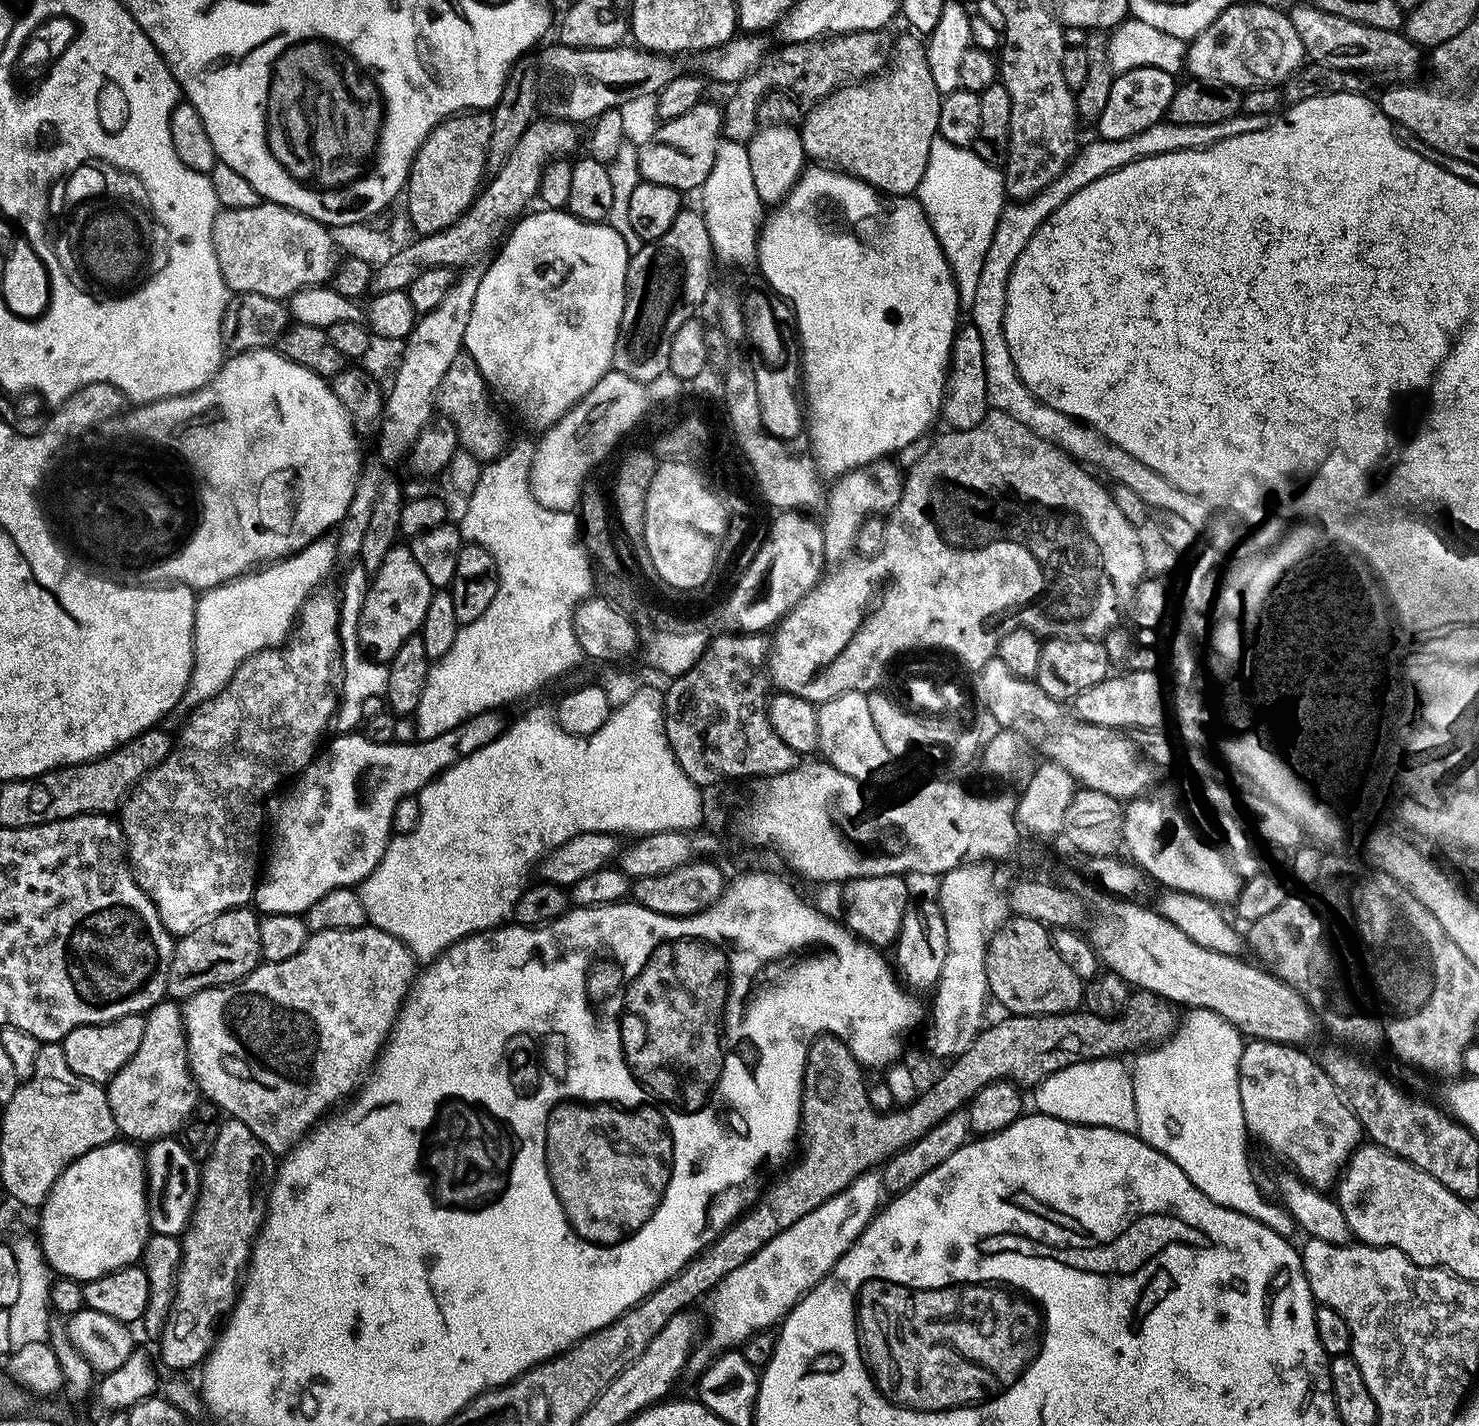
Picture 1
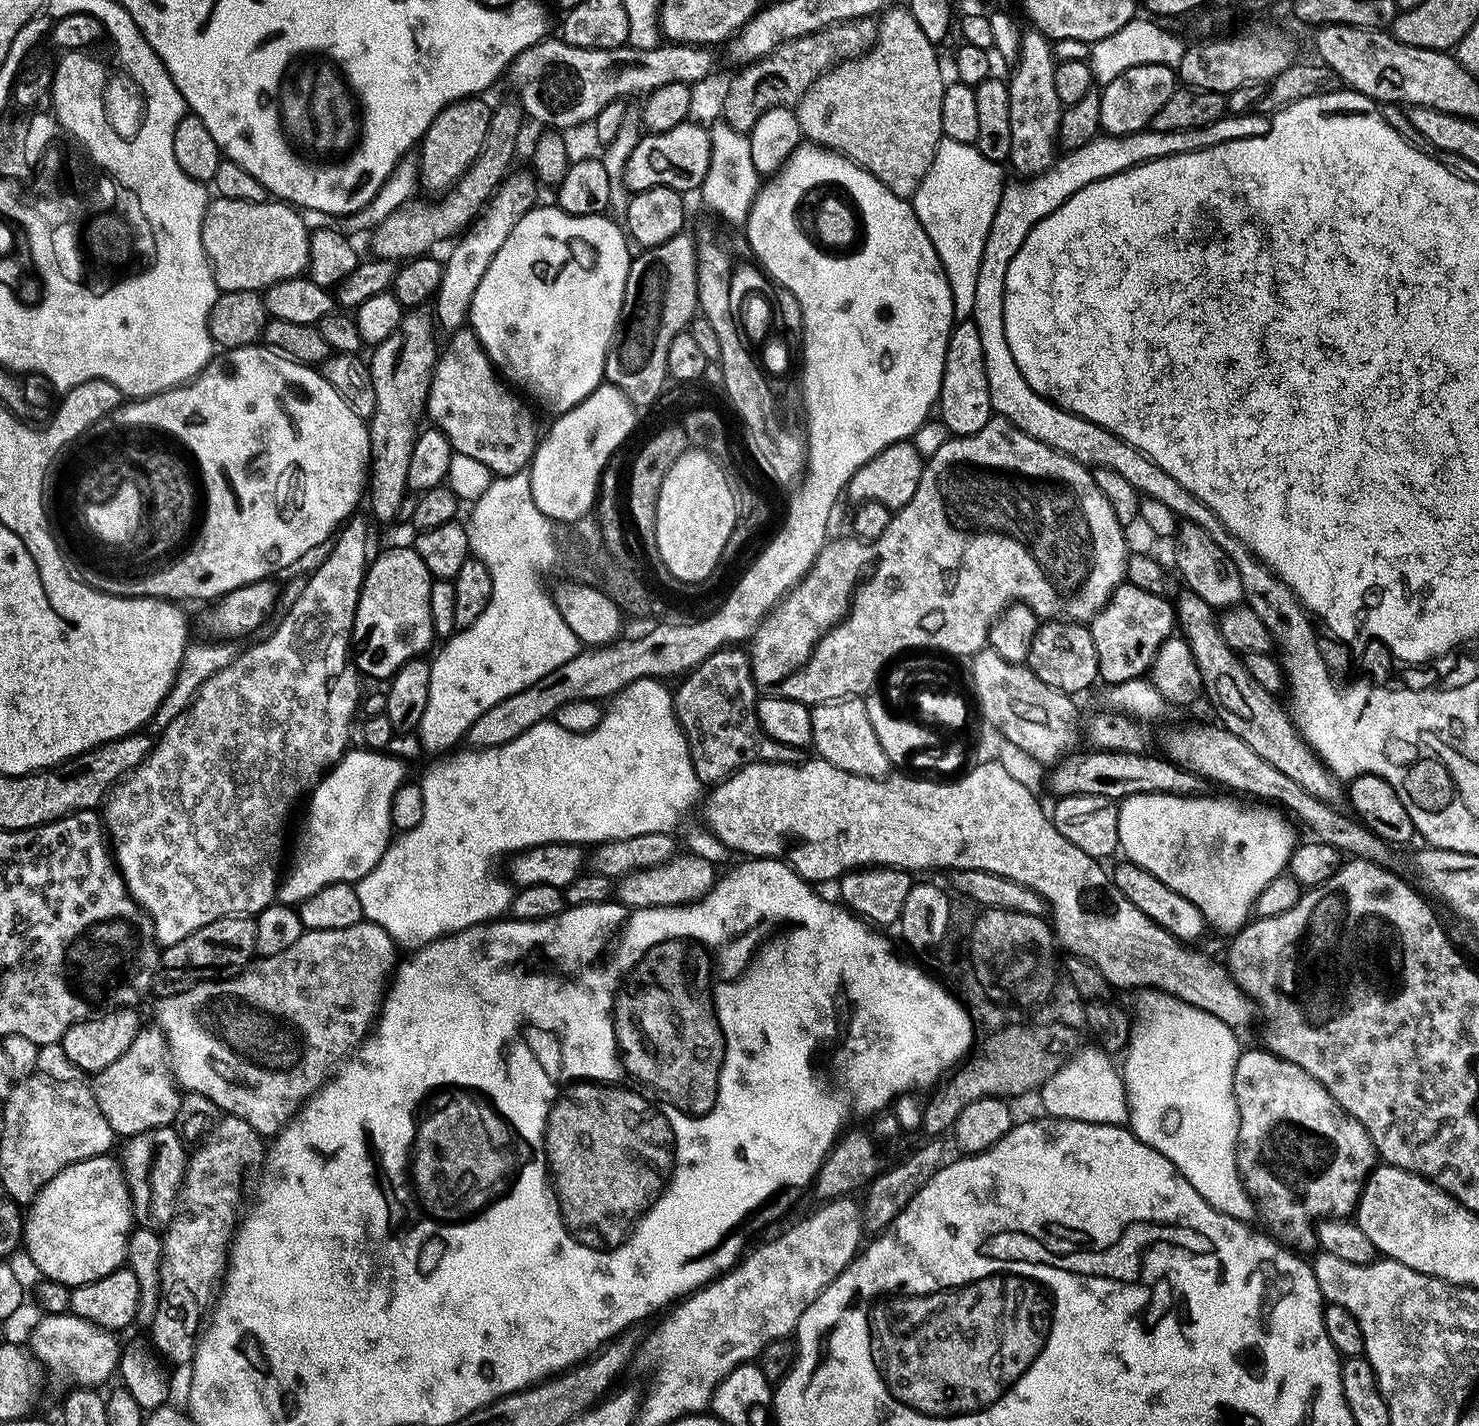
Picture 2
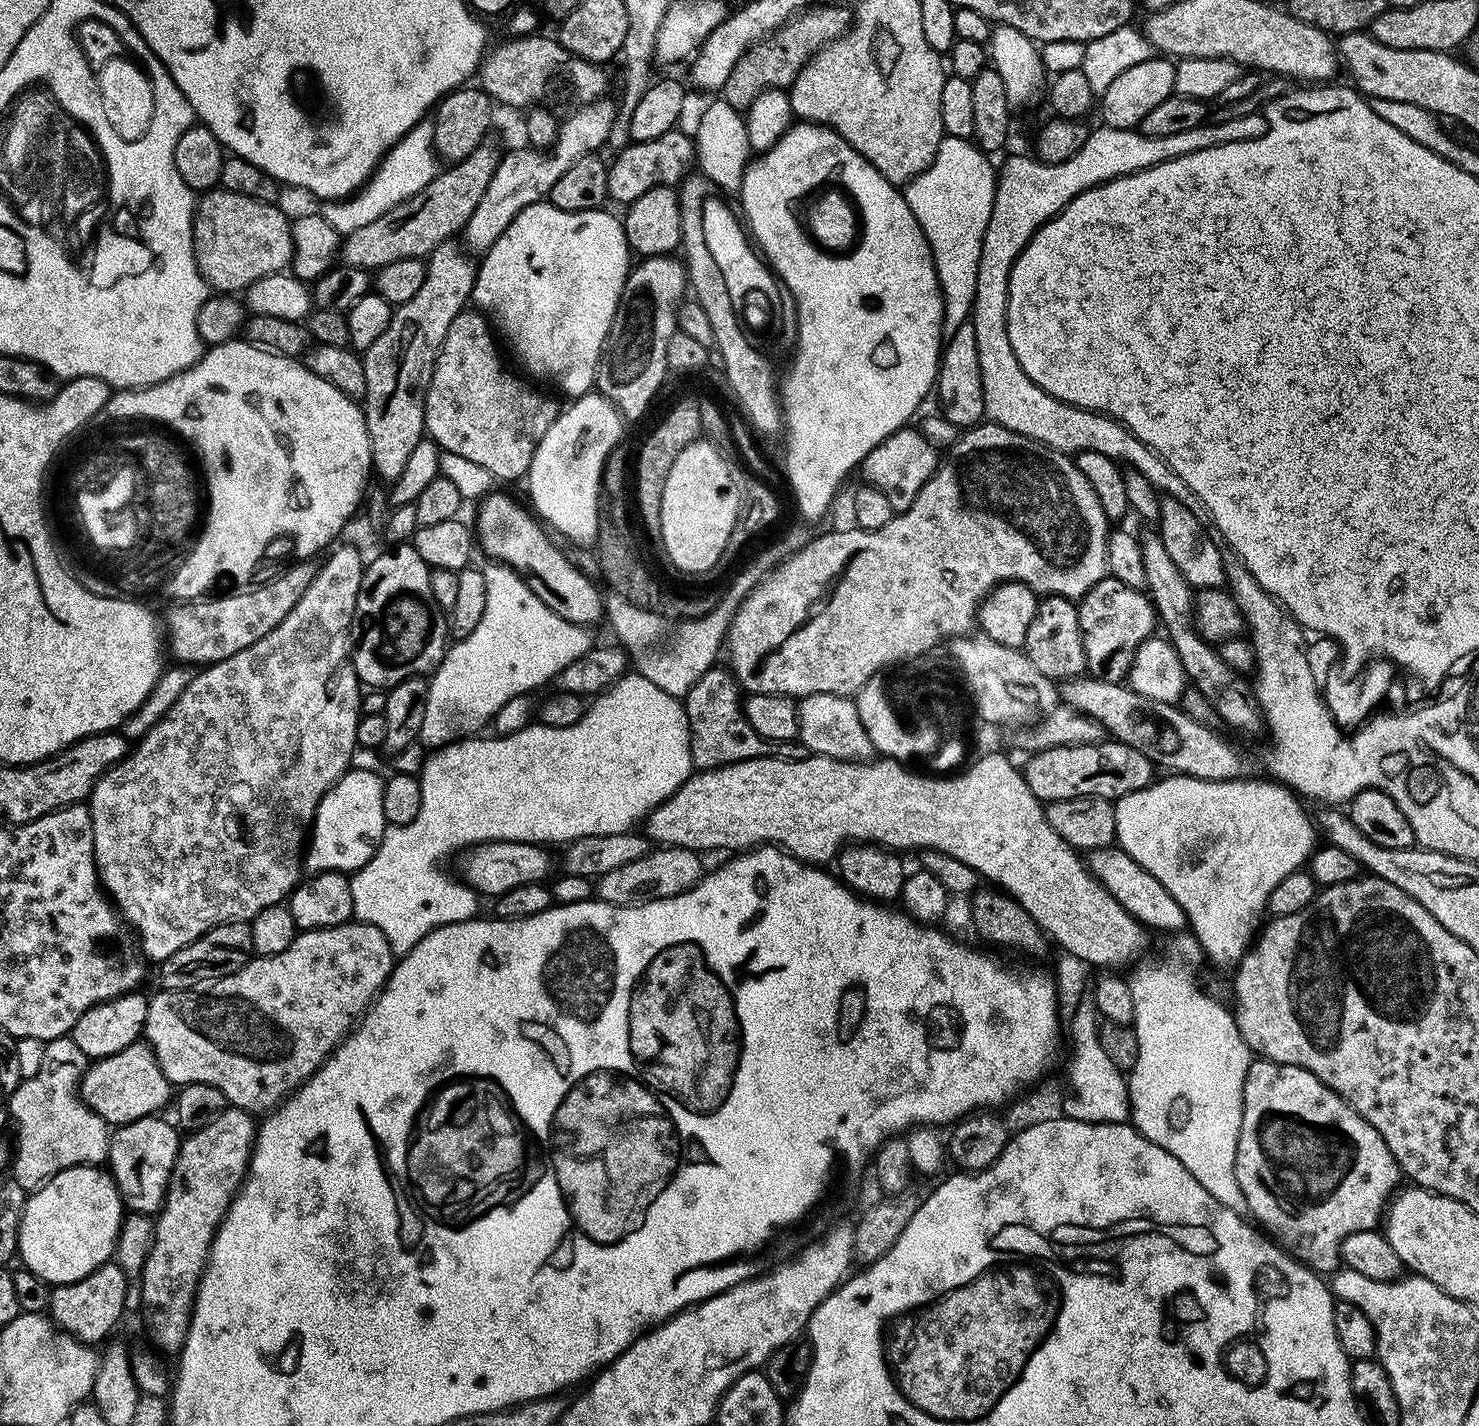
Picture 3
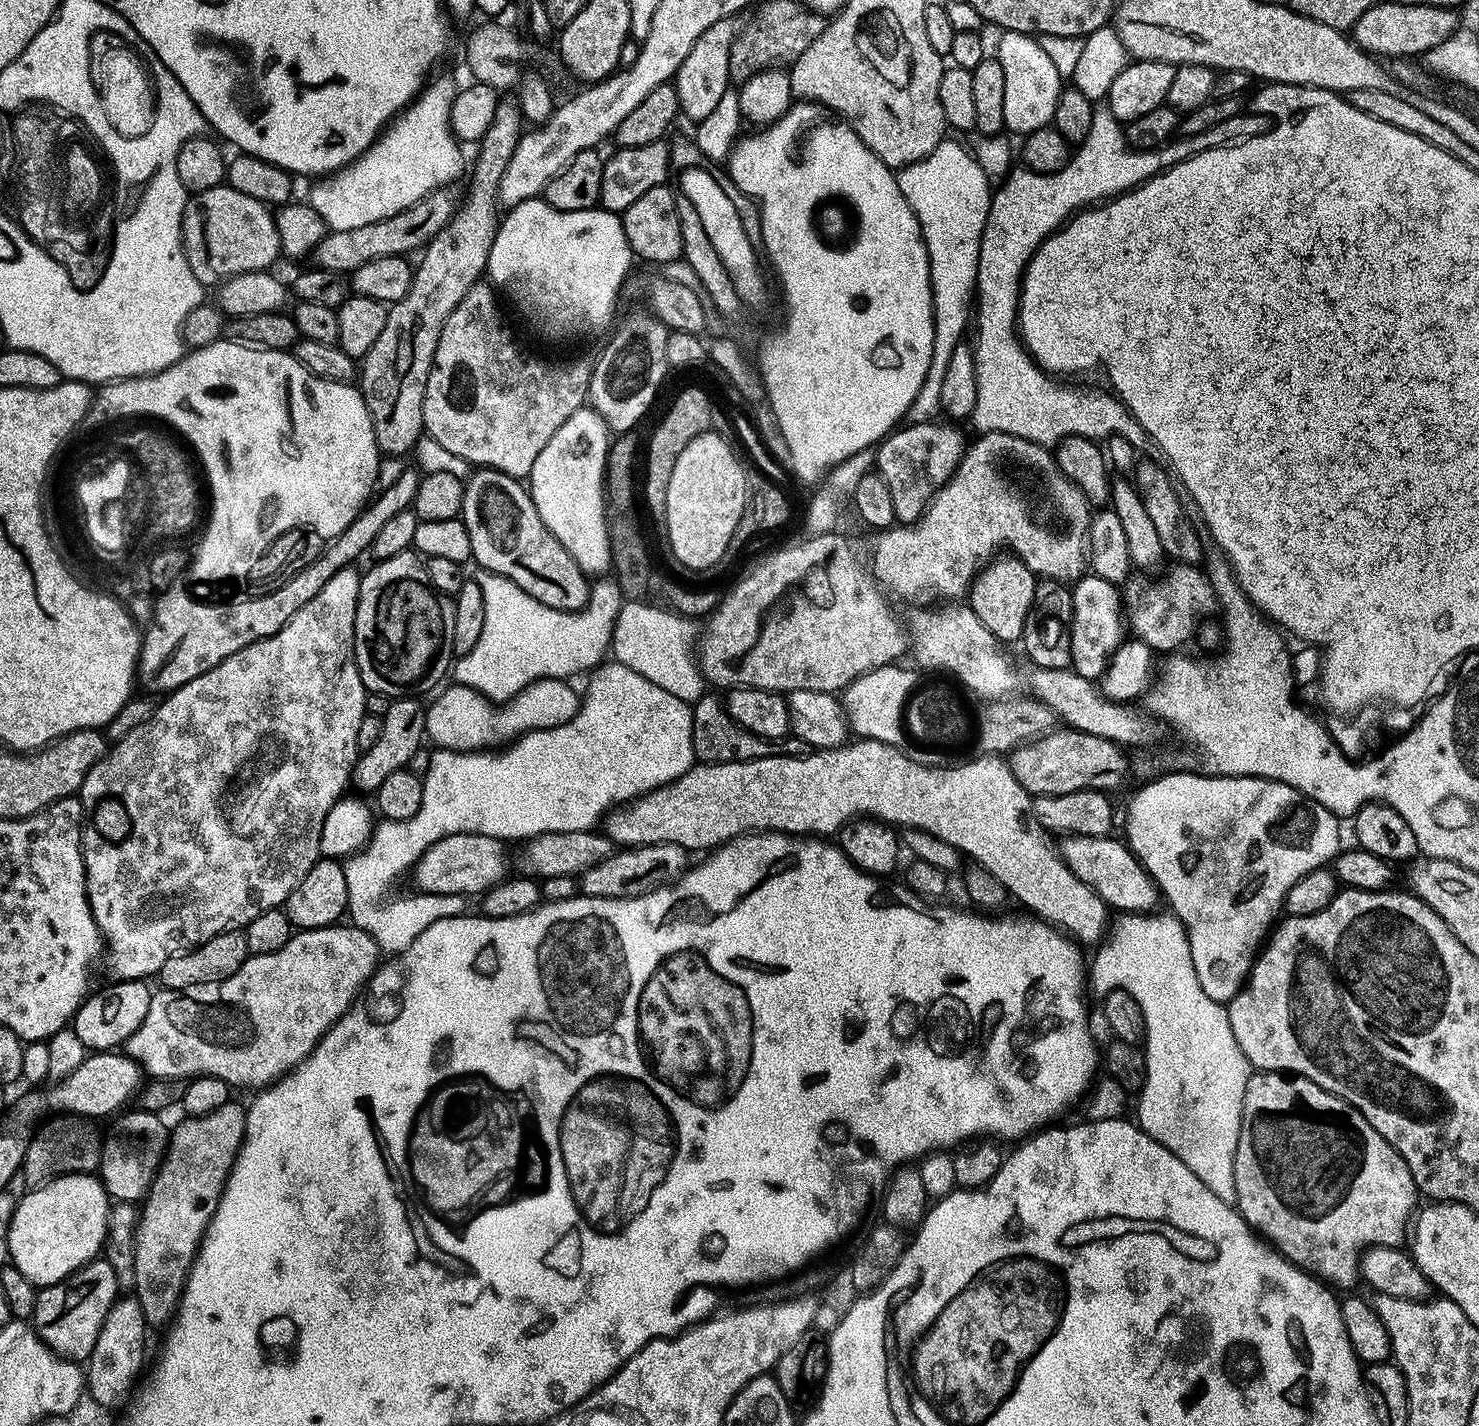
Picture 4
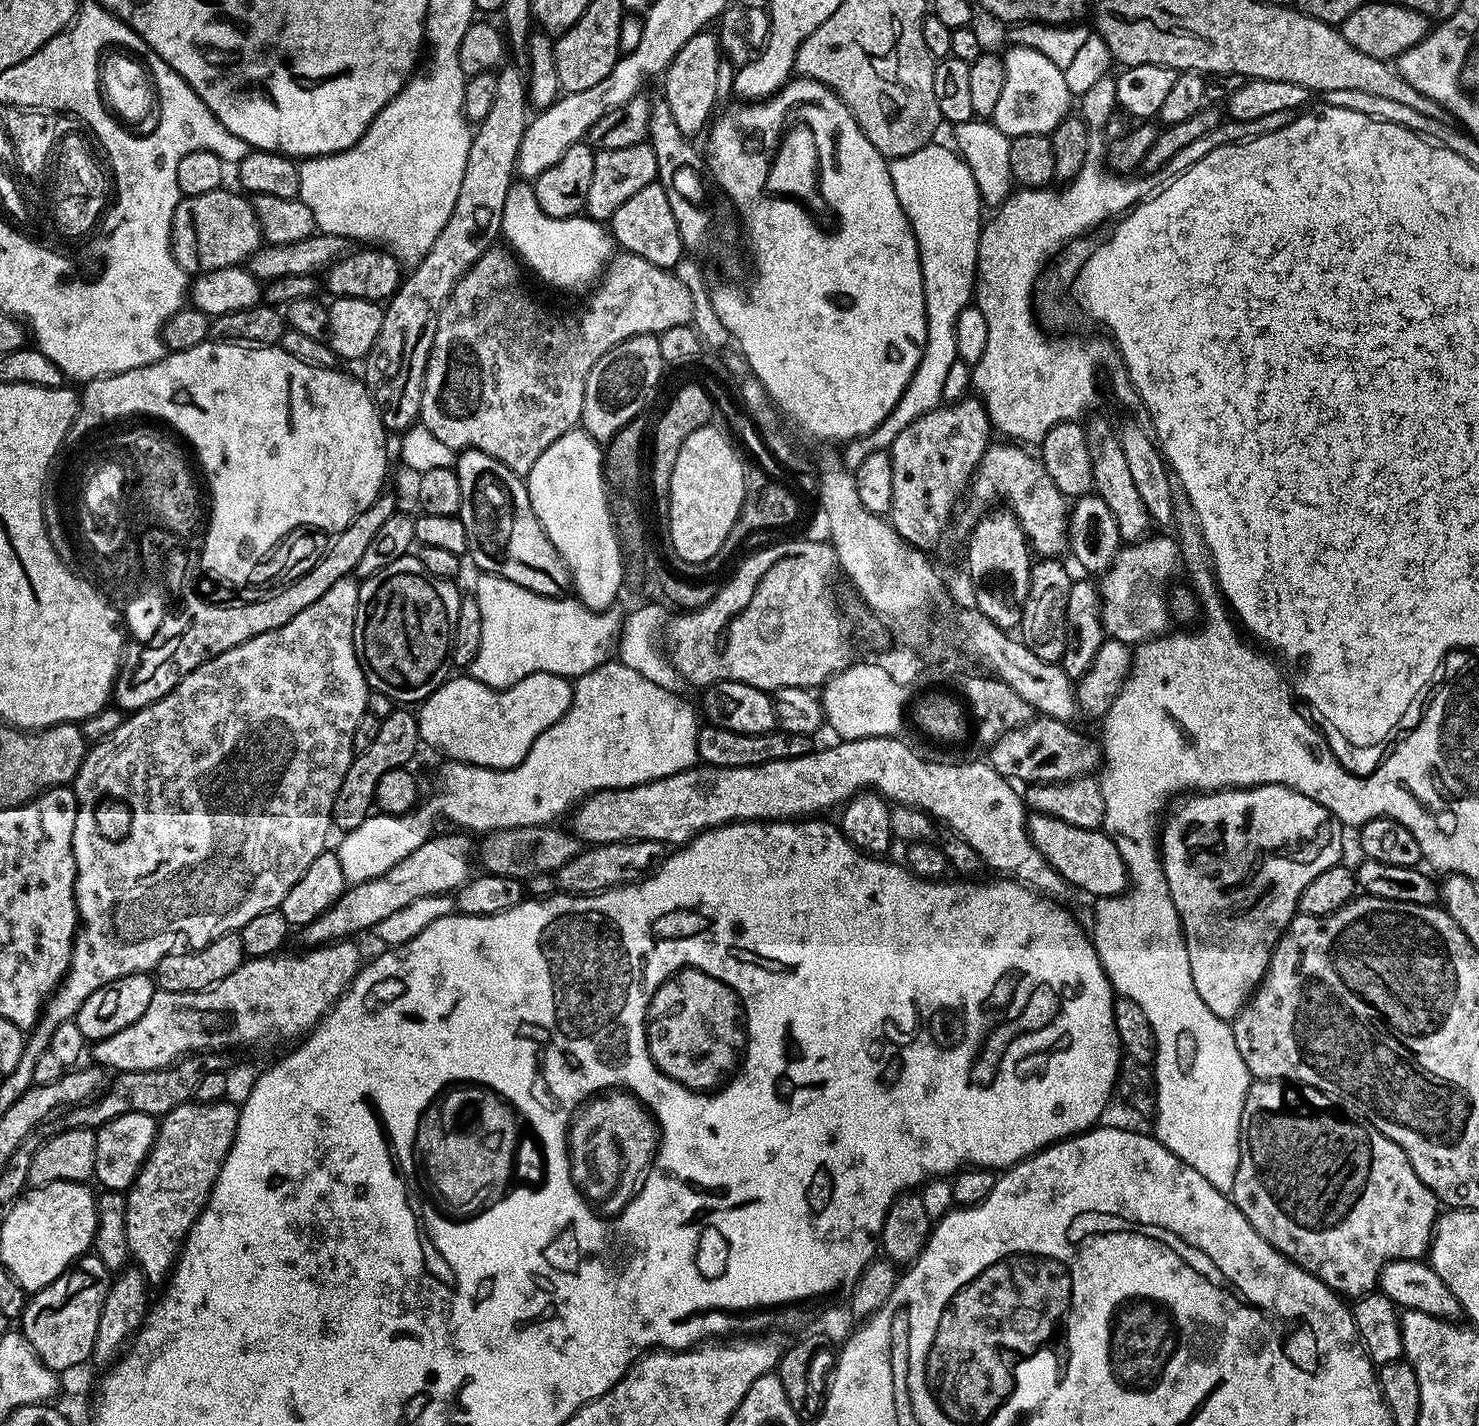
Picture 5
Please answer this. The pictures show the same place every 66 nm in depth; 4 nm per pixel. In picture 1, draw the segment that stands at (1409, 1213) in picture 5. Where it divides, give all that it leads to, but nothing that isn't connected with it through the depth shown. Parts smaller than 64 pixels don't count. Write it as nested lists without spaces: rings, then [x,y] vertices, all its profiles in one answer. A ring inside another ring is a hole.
[[[1249,1039],[1240,1059],[1240,1097],[1244,1126],[1249,1137],[1261,1140],[1276,1156],[1289,1164],[1291,1171],[1305,1184],[1317,1190],[1328,1190],[1339,1181],[1352,1153],[1362,1144],[1360,1119],[1352,1113],[1348,1101],[1324,1072],[1319,1059],[1311,1060],[1303,1047],[1279,1044],[1269,1040]]]

